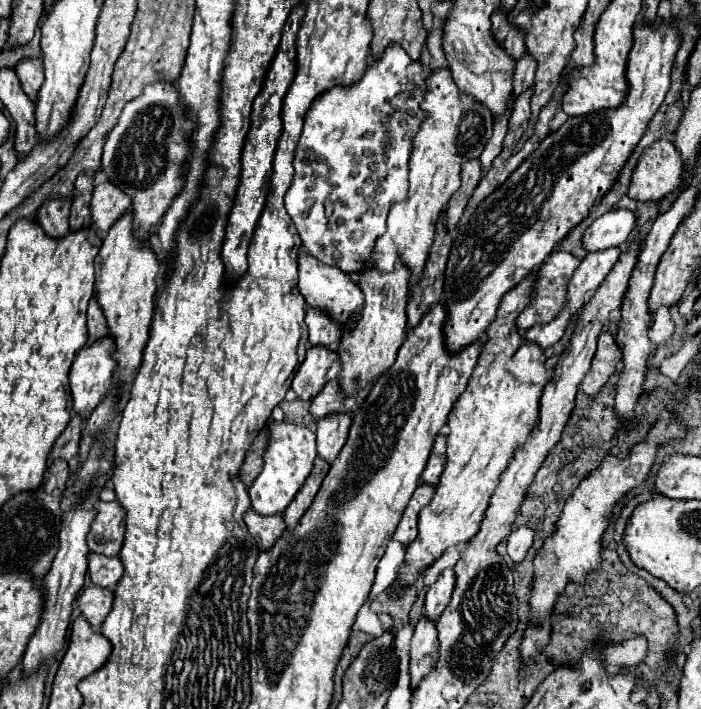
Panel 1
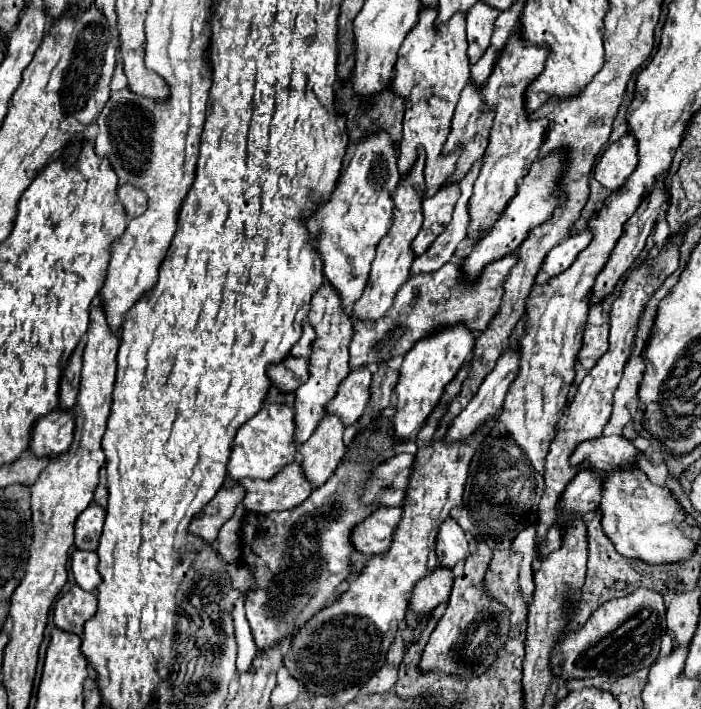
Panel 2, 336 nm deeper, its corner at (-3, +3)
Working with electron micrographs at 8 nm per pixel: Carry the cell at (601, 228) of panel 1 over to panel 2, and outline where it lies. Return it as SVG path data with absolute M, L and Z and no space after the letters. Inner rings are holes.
M580 231L576 235L570 235L566 237L560 245L552 247L546 257L544 257L544 263L542 263L542 271L548 275L548 277L554 277L562 271L566 271L572 261L576 259L576 255L588 247L588 241L592 239L592 233L590 231Z

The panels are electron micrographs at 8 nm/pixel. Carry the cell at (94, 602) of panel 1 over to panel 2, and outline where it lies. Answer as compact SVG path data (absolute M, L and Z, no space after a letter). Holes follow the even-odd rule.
M74 585L64 597L60 597L54 605L54 625L62 631L70 631L82 637L84 623L96 613L96 595L82 591Z

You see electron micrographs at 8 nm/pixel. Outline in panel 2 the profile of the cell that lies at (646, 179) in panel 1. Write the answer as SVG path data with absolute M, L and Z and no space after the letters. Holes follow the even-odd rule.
M624 135L600 153L600 159L594 167L594 179L606 189L614 191L622 187L622 183L636 169L636 165L636 139L632 135Z

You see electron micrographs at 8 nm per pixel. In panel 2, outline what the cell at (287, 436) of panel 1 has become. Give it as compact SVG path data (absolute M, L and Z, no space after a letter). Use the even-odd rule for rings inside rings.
M270 403L264 405L250 421L246 421L232 443L232 453L228 457L226 471L234 481L240 481L244 477L250 479L272 479L282 467L294 461L294 455L298 451L294 443L294 413L290 407L282 403Z

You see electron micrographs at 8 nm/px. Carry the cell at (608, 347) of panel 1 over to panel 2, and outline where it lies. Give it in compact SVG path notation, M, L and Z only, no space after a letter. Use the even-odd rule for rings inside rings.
M604 323L604 325L586 325L584 329L584 337L582 337L582 347L578 351L578 361L580 365L590 371L596 361L606 353L608 349L608 331L610 331L610 325Z

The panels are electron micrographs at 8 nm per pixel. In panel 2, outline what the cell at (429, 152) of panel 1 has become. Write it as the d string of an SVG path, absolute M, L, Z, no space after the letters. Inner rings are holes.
M436 7L420 9L418 25L408 33L404 39L398 61L396 61L396 75L392 81L392 91L404 97L404 137L398 149L398 165L400 173L408 173L416 161L418 145L424 145L426 151L426 197L432 197L440 191L444 181L452 175L454 165L460 157L460 149L452 155L440 155L442 145L450 133L450 123L454 115L454 107L458 103L460 91L468 83L470 77L470 63L468 63L468 41L464 33L464 13L456 13L450 21L436 25L438 11Z

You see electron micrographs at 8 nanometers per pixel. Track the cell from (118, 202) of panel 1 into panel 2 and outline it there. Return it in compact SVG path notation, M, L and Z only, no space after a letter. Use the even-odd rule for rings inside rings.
M122 185L118 189L118 199L124 205L128 219L140 217L140 213L144 213L146 207L148 207L148 201L144 197L144 191L142 189L136 189L134 185Z

